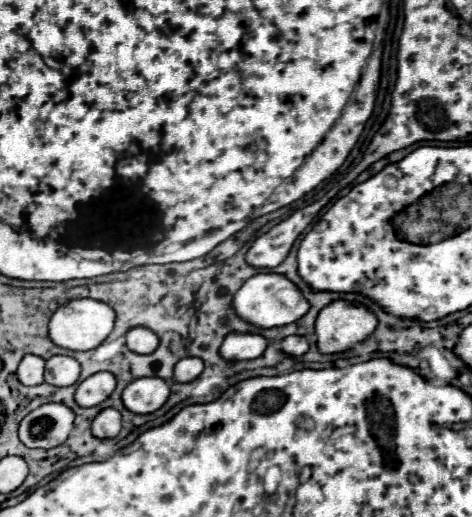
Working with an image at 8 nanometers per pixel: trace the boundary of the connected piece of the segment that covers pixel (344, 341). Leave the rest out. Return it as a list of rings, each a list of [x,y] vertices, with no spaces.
[[[334,300],[320,310],[316,318],[318,350],[322,354],[344,352],[366,340],[378,326],[378,318],[366,306],[354,306],[346,300]]]

